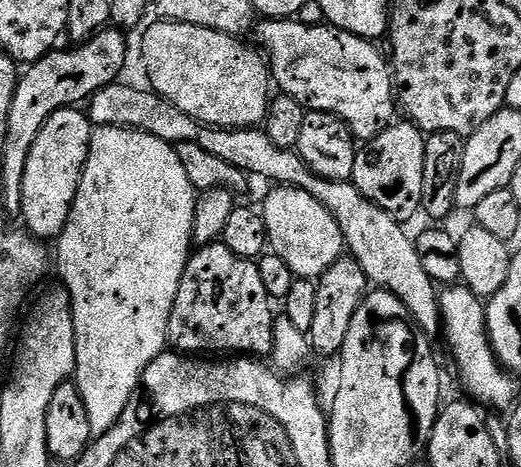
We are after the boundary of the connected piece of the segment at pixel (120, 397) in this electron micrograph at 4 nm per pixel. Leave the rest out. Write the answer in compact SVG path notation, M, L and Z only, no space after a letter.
M105 125L93 128L90 151L70 219L54 245L54 265L60 268L63 288L72 300L76 372L74 383L86 403L93 438L118 423L140 380L158 354L168 345L170 311L178 295L178 283L194 252L192 232L198 190L190 183L176 146L137 129Z

